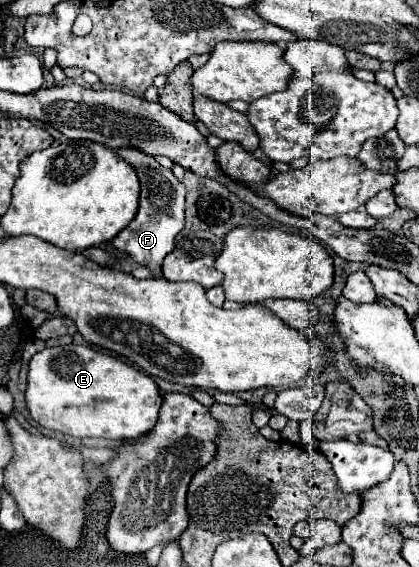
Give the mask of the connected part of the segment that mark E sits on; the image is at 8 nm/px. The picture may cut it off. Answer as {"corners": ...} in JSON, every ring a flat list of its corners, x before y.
{"corners":[[70,345,48,347,30,359,26,403,34,421,48,431,80,439,130,439,152,431,162,395,154,379,132,365,86,345]]}

